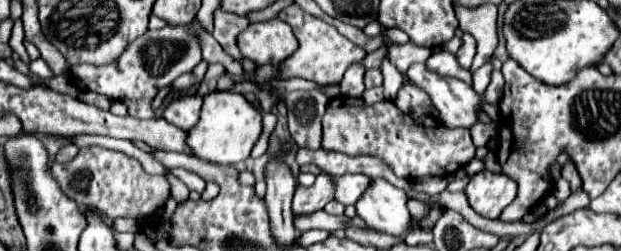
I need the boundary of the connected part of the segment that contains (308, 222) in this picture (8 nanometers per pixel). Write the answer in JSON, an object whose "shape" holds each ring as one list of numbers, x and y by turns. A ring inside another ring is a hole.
{"shape":[[315,211,315,213,309,213,309,215,295,215,293,217,293,225,299,233,307,231,307,229,325,229,325,231,333,231,333,229,343,229,343,223,349,221,353,225,361,225,361,227,367,227,363,225,363,221,359,217,355,219,347,219,345,215,343,217,331,217,329,213,325,211]]}

